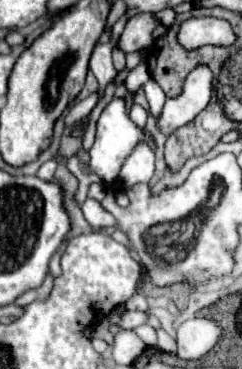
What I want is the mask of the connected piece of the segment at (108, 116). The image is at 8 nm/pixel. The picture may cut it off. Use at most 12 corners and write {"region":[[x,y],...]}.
{"region":[[114,98],[96,122],[90,172],[114,188],[122,164],[140,142],[156,150],[146,130]]}

